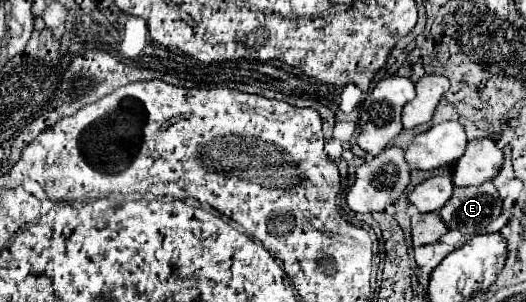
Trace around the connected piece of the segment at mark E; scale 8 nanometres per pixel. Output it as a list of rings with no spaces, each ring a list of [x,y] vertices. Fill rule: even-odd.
[[[483,182],[477,188],[455,188],[451,200],[441,208],[439,216],[449,230],[475,236],[483,234],[487,224],[491,224],[501,214],[501,204],[503,200],[499,198],[493,182]]]

